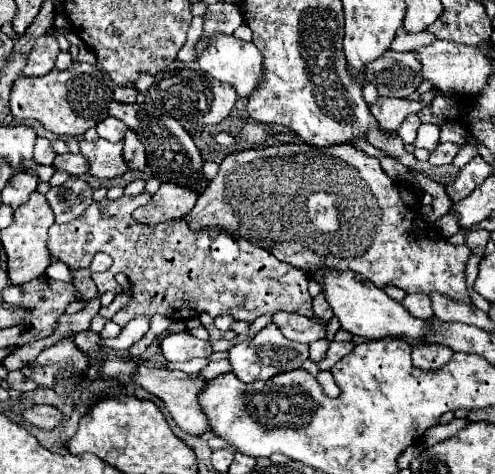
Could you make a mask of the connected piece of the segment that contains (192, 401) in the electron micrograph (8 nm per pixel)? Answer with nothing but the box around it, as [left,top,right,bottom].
[134,365,210,435]

